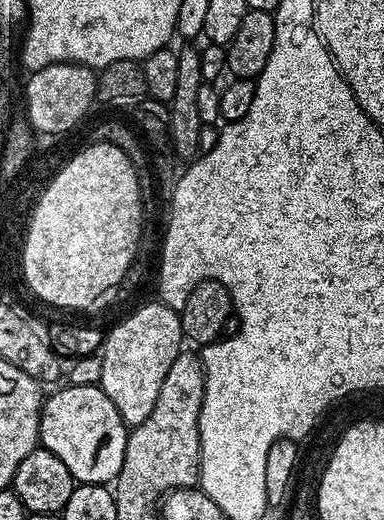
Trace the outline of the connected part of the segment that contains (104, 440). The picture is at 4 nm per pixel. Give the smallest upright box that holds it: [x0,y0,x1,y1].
[39,384,129,485]

